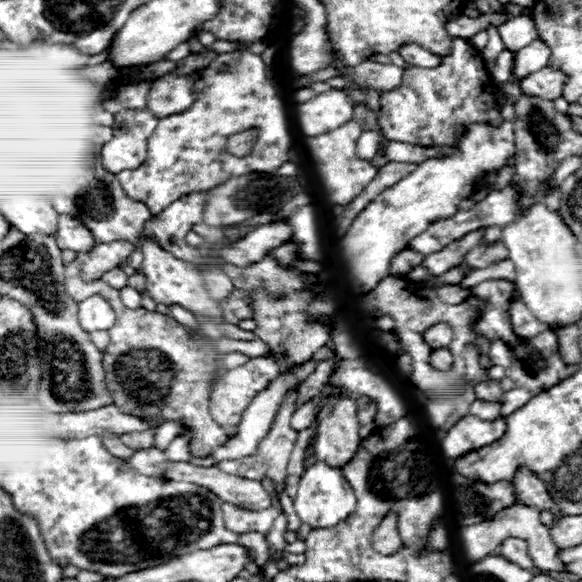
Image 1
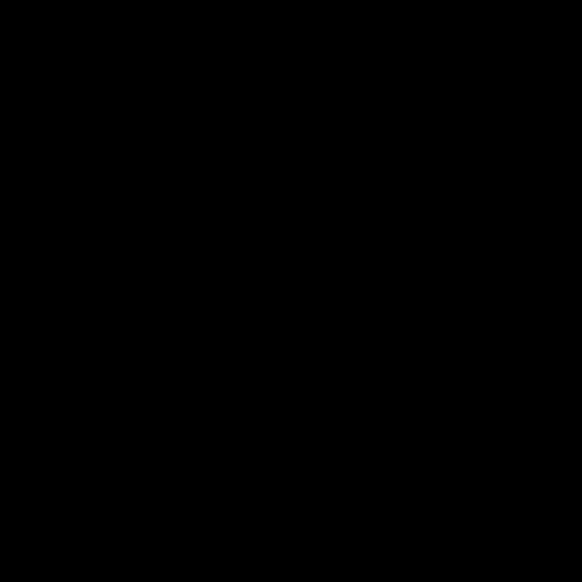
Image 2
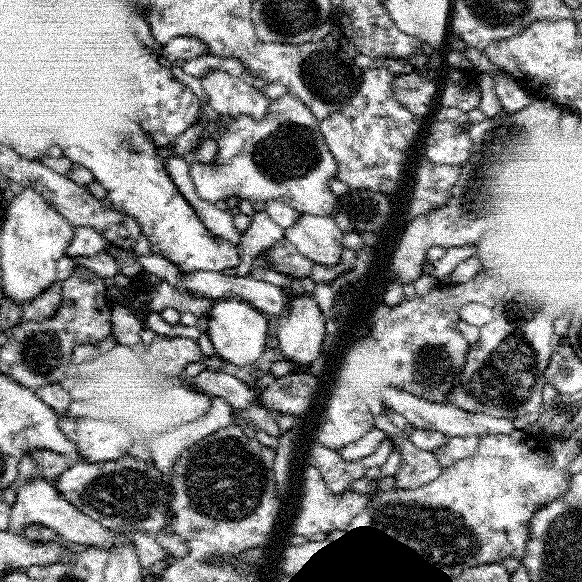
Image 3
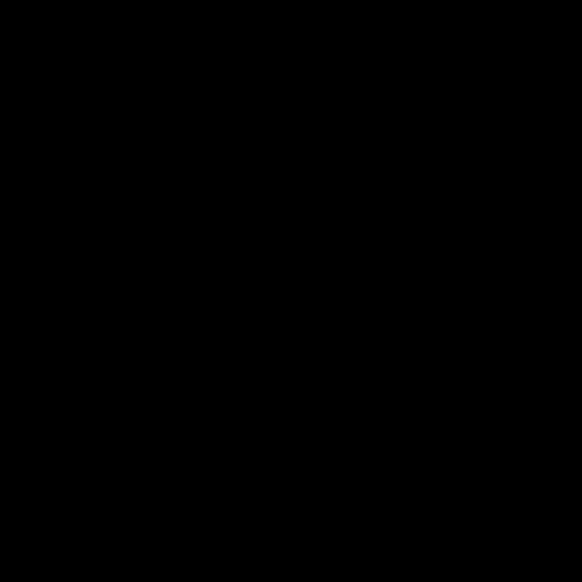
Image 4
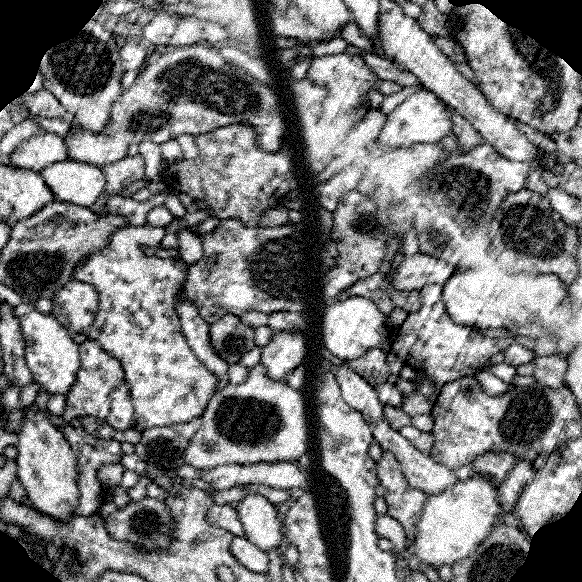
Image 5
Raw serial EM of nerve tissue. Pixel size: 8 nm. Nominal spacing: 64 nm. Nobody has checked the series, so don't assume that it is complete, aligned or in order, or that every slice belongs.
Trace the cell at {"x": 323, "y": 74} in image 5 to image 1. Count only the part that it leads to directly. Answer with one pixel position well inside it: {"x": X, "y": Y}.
{"x": 239, "y": 521}

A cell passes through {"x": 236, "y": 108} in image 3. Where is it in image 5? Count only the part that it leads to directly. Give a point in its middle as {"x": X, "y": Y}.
{"x": 263, "y": 528}

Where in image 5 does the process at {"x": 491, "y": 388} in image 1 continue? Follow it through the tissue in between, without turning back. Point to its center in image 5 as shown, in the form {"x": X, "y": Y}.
{"x": 516, "y": 353}

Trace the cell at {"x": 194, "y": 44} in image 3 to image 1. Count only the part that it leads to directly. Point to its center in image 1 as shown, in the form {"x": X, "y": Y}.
{"x": 411, "y": 54}

